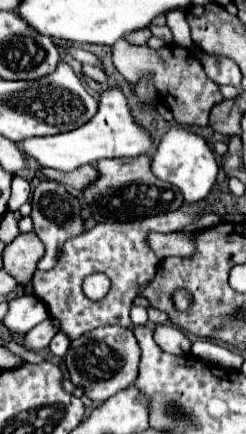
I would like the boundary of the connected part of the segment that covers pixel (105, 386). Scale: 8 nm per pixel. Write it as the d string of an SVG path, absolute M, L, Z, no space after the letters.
M113 325L87 331L71 341L71 347L65 355L65 365L73 385L81 387L83 393L95 403L103 403L121 389L127 389L135 383L139 373L139 355L141 351L133 331Z

